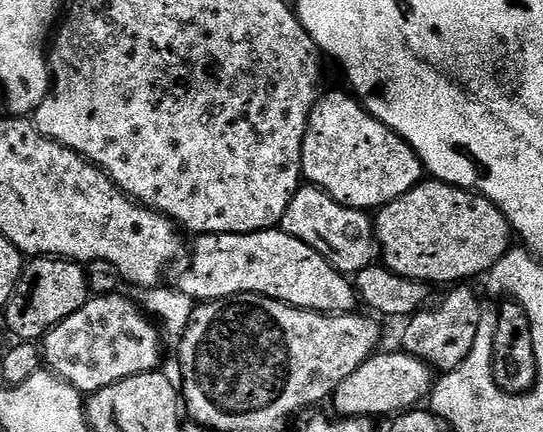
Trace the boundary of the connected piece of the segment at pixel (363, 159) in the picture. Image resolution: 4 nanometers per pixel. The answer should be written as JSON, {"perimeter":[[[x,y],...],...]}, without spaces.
{"perimeter":[[[343,91],[325,92],[314,106],[302,146],[302,174],[307,184],[325,191],[337,203],[369,212],[417,187],[423,182],[424,168],[417,153],[395,131],[369,115],[353,94]]]}

